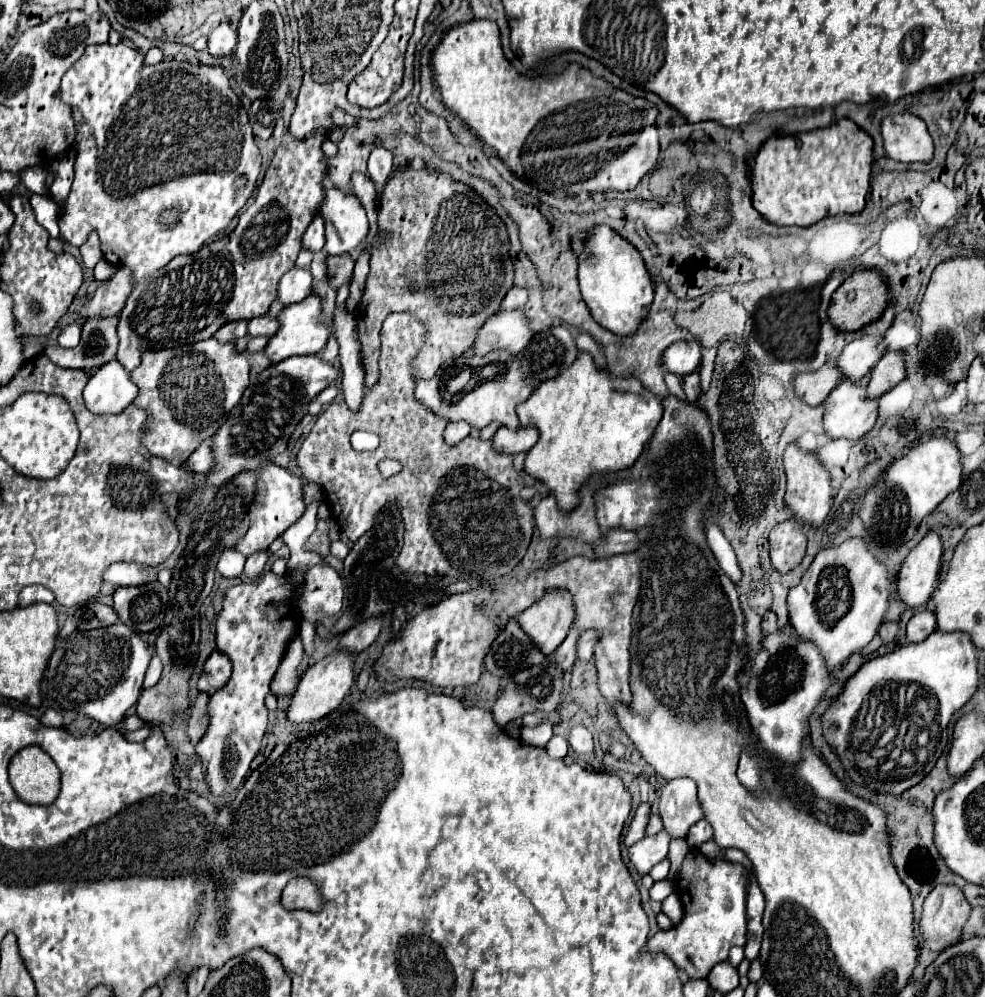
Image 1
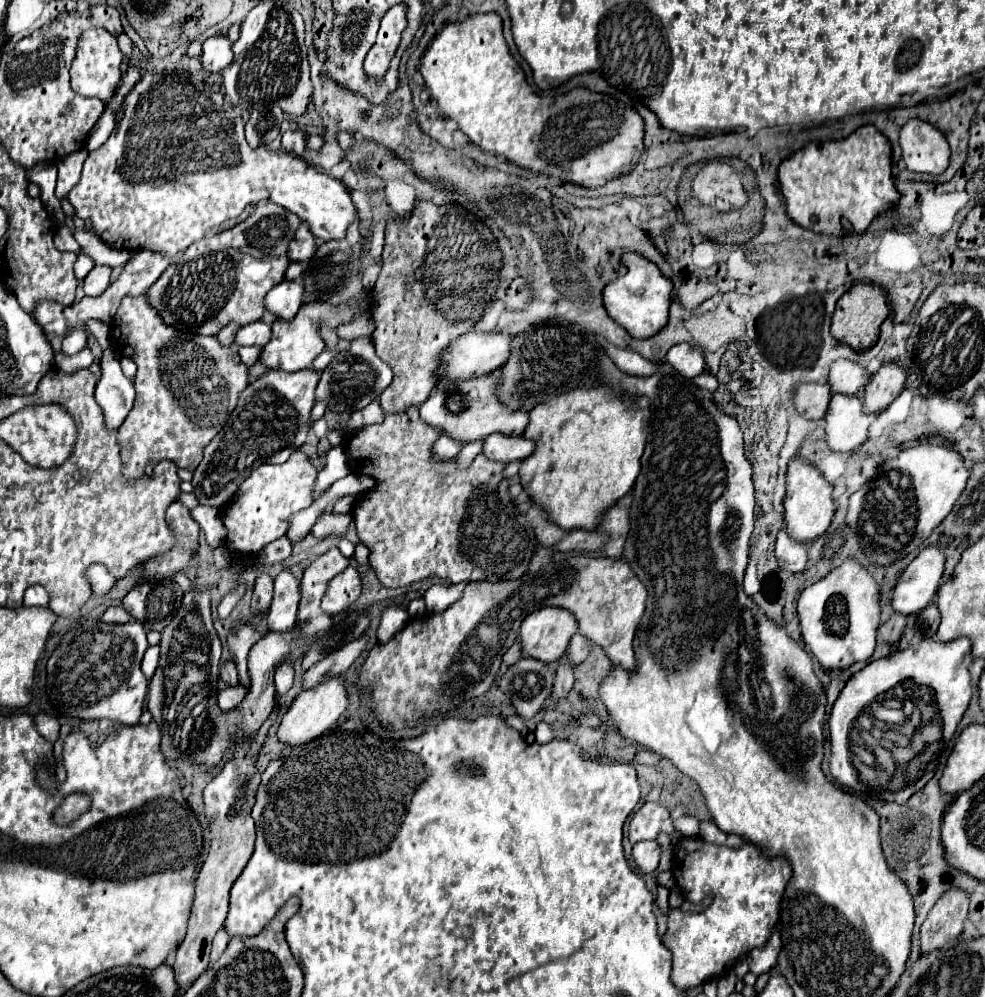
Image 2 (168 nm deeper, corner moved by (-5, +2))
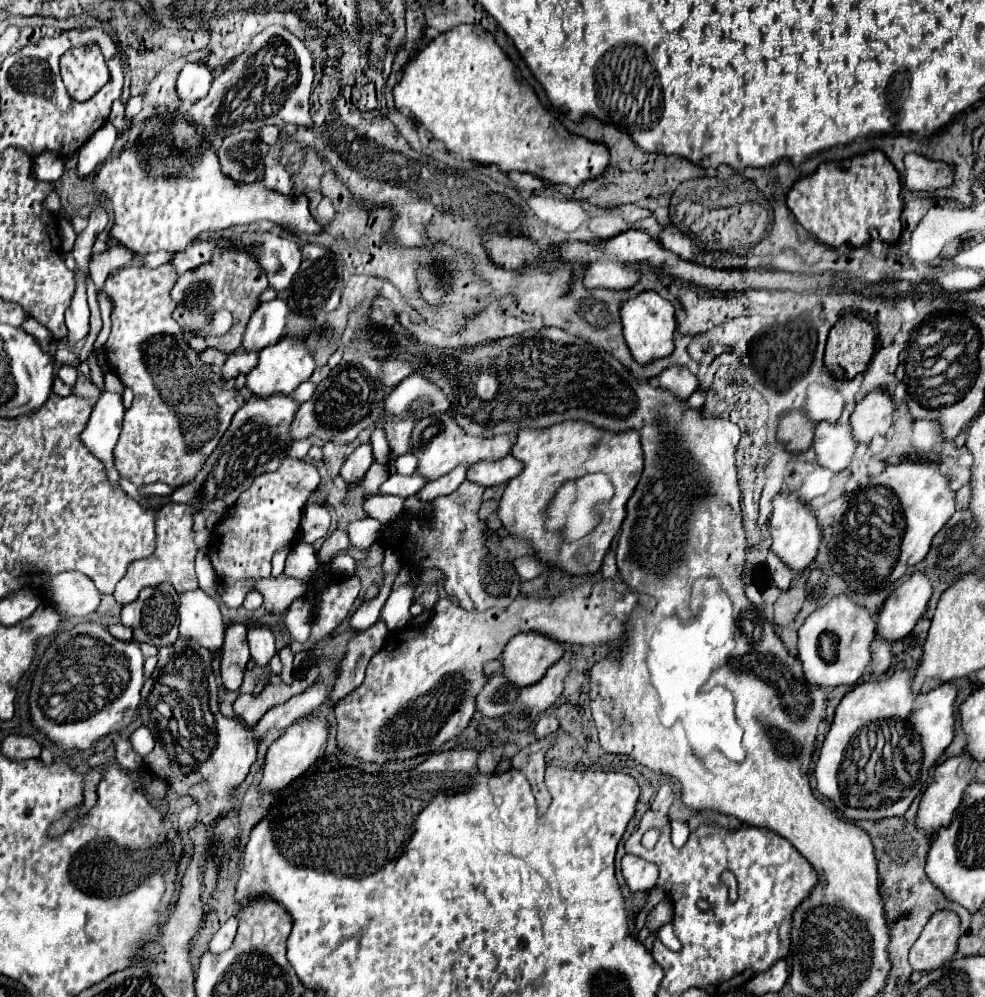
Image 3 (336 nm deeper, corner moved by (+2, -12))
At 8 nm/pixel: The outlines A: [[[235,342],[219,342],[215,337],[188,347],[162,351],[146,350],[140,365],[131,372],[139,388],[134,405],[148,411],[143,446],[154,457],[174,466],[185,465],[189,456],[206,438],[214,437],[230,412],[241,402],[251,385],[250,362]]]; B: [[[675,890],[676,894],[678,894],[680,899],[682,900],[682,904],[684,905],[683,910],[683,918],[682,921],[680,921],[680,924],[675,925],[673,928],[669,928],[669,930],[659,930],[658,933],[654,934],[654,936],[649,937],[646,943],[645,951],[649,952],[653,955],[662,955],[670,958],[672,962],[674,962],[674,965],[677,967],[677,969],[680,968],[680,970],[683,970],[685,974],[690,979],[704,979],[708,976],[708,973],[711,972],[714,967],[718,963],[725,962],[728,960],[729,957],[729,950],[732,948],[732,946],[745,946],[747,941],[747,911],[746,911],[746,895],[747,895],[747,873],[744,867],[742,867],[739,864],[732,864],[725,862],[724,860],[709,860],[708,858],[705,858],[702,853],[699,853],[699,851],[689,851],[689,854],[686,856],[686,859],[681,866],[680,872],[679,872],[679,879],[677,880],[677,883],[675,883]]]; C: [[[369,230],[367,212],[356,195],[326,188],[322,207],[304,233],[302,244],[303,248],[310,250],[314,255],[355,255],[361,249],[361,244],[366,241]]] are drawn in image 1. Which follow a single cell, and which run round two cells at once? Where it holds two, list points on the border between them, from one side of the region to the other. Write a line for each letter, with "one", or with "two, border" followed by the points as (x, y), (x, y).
A: one
B: one
C: two, border (318, 214), (324, 223), (322, 253)

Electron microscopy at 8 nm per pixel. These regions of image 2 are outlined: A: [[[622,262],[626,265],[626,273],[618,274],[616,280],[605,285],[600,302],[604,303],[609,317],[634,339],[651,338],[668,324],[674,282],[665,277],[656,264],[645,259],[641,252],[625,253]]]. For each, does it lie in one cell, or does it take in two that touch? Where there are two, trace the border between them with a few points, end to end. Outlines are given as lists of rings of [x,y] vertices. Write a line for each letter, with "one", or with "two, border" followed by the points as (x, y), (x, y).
A: one

